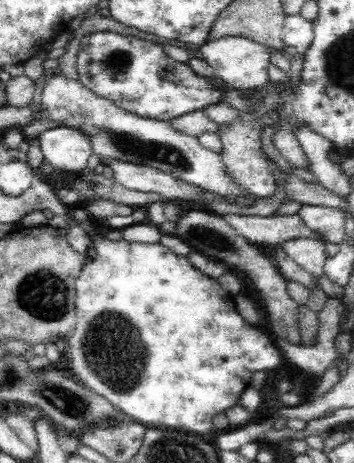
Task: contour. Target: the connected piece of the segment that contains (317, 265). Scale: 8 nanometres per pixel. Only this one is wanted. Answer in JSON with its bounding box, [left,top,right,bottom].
[277,238,327,280]

